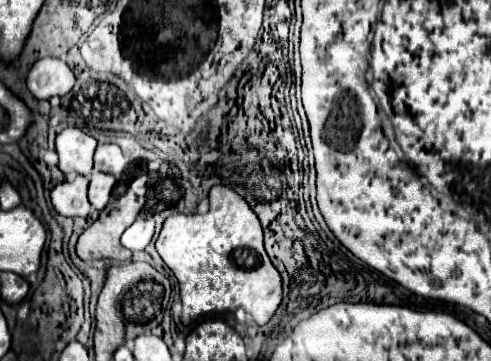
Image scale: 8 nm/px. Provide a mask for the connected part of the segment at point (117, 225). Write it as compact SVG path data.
M127 191L125 195L113 199L107 209L103 209L103 213L99 215L99 219L81 233L79 241L77 241L77 255L81 259L113 259L113 261L129 261L131 259L131 251L125 249L121 243L119 243L119 237L121 233L135 221L135 217L139 215L139 211L145 207L145 197L137 197L133 195L131 191Z

